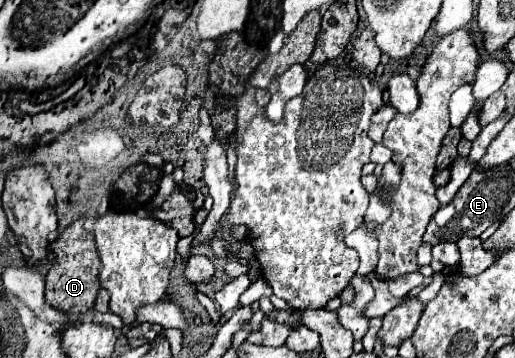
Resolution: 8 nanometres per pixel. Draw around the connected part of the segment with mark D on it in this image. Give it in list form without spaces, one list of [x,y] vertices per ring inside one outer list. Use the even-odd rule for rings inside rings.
[[[76,219],[72,225],[68,225],[56,239],[56,243],[50,245],[50,253],[54,255],[52,267],[46,275],[46,301],[52,307],[58,309],[68,309],[72,315],[78,315],[80,311],[84,313],[94,305],[96,293],[100,289],[98,283],[98,269],[100,269],[100,259],[96,251],[94,237],[90,233],[88,241],[88,231],[80,227],[80,219]]]

